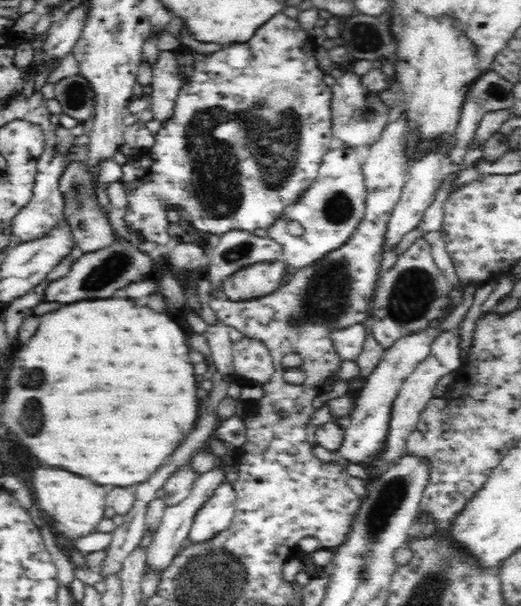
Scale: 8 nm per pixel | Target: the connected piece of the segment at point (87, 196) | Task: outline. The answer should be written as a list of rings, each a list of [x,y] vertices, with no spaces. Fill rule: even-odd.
[[[72,161],[66,174],[61,178],[61,191],[65,198],[65,218],[70,220],[74,227],[74,235],[79,250],[84,254],[98,252],[115,242],[115,233],[109,224],[108,215],[104,212],[98,199],[93,196],[93,185],[89,181],[83,162]]]

